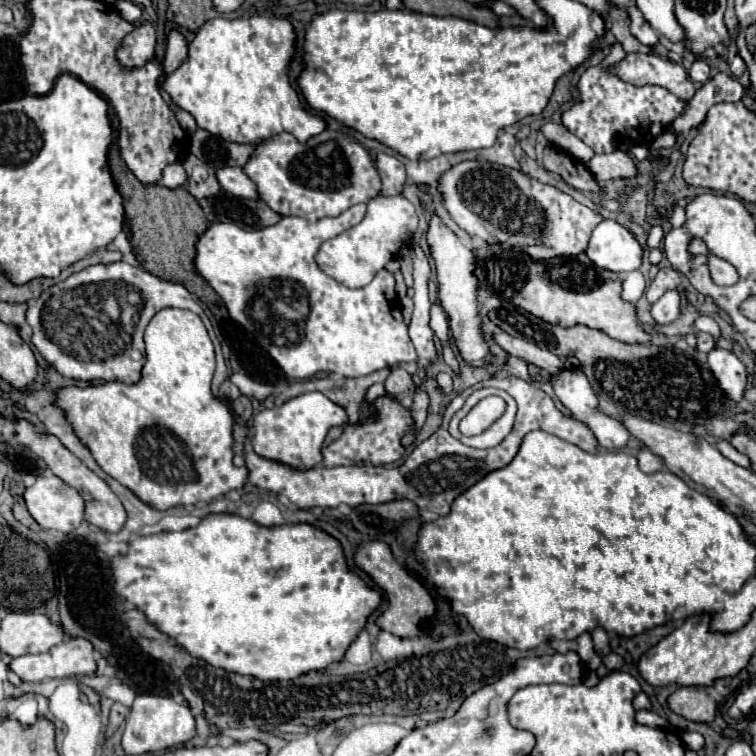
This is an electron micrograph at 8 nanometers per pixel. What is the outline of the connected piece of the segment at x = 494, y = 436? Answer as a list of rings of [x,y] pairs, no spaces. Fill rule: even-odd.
[[[487,387],[485,395],[491,395],[491,393],[497,393],[499,397],[503,397],[507,407],[505,407],[505,413],[491,427],[487,427],[487,437],[483,437],[483,441],[473,441],[471,443],[473,447],[495,447],[507,437],[507,431],[511,431],[511,427],[513,427],[513,419],[515,419],[515,411],[517,411],[517,405],[515,405],[513,397],[509,393],[505,393],[505,391]]]

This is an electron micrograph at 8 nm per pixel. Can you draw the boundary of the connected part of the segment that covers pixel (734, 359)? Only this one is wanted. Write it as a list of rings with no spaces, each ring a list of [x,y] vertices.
[[[715,347],[713,351],[709,351],[707,365],[709,365],[719,389],[723,391],[723,395],[729,401],[739,403],[743,399],[743,391],[747,387],[747,369],[745,369],[743,361],[735,353]]]

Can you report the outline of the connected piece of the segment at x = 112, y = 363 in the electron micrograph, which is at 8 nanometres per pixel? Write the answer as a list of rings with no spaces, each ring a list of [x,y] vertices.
[[[117,261],[85,267],[49,287],[29,303],[25,319],[33,329],[31,343],[63,377],[133,385],[141,379],[145,363],[143,331],[151,317],[165,307],[203,311],[181,283],[163,281],[143,267]]]

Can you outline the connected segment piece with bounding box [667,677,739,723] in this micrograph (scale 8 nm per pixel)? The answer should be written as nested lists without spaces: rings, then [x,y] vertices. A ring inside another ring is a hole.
[[[717,679],[711,687],[679,687],[667,697],[667,705],[673,713],[687,721],[709,723],[715,719],[715,705],[723,703],[737,689],[735,679]]]

